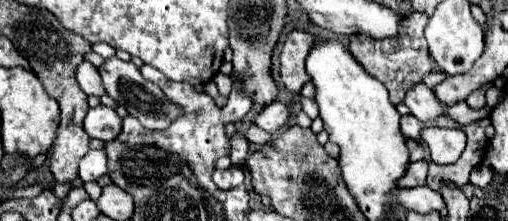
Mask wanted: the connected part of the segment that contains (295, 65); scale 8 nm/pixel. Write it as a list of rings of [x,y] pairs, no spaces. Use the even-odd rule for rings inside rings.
[[[293,30],[293,32],[289,32],[287,42],[283,44],[283,50],[279,54],[281,82],[293,94],[299,94],[303,84],[309,80],[309,74],[305,72],[305,58],[307,58],[311,44],[313,44],[311,34]]]

